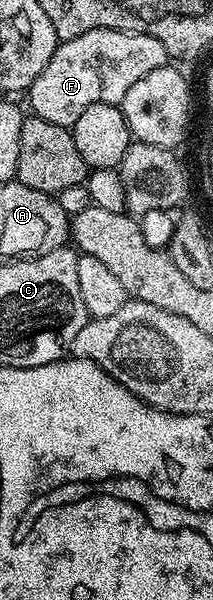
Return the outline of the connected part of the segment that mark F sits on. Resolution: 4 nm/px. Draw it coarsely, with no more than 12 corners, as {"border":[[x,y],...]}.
{"border":[[94,29],[60,41],[26,90],[71,129],[93,103],[168,64],[153,35]]}

